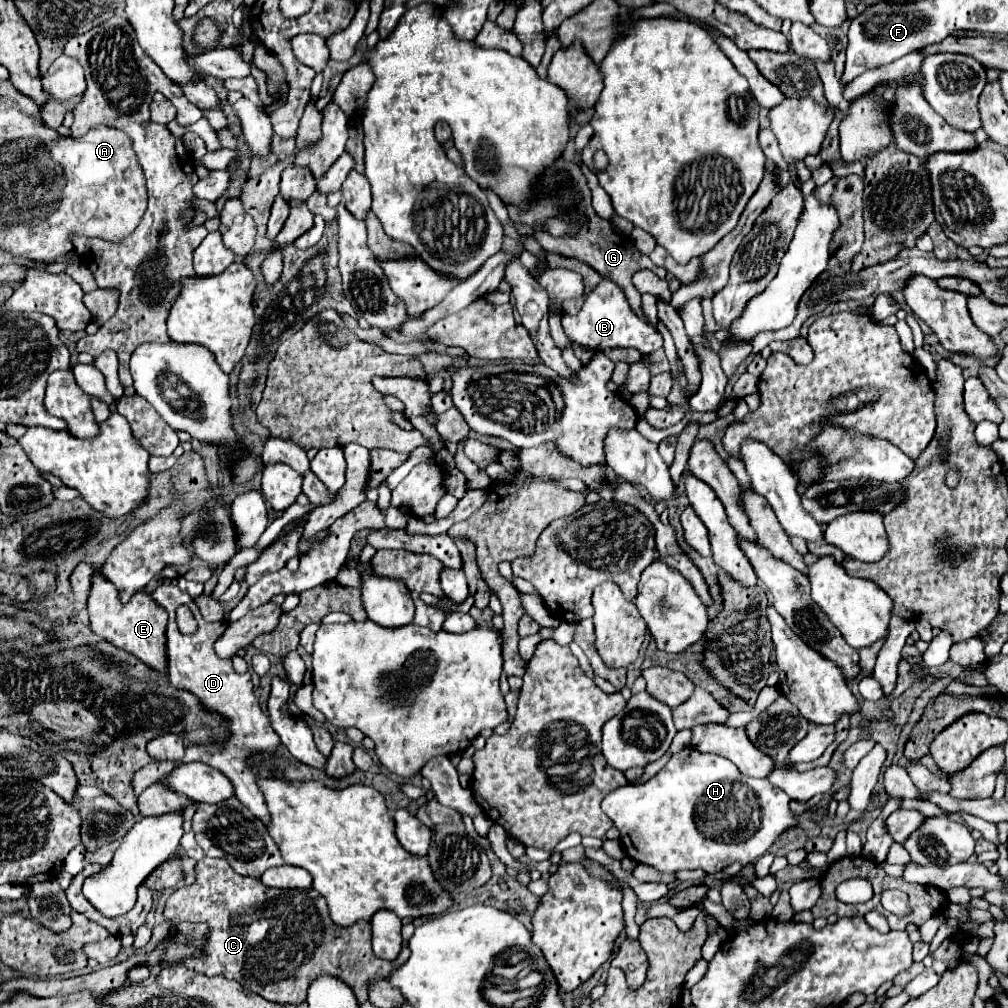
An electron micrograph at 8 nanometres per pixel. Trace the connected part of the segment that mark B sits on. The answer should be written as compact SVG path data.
M608 278L586 296L582 310L576 316L562 314L562 326L572 342L582 344L594 352L600 348L636 348L642 354L652 354L662 348L662 336L632 312L624 292Z

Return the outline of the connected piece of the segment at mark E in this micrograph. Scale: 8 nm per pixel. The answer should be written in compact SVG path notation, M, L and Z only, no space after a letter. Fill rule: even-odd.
M96 568L92 576L92 590L88 596L88 614L90 614L90 628L94 634L100 638L112 642L116 648L130 652L138 660L142 660L146 666L158 670L160 674L166 674L168 668L168 652L166 652L166 624L168 624L168 614L152 602L150 594L146 590L136 592L128 604L122 604L116 588L112 582L104 580L100 570Z

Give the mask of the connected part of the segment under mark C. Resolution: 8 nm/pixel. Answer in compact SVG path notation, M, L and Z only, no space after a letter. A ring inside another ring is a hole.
M202 858L196 866L196 884L182 886L174 890L174 894L168 898L164 908L166 918L172 920L172 924L180 922L208 922L210 926L210 938L204 944L204 958L186 958L184 966L208 976L224 976L240 982L244 988L256 992L258 996L278 1002L278 1004L302 1004L306 1000L306 990L310 982L322 974L332 974L354 990L358 1002L368 1000L368 980L374 976L388 976L394 966L400 966L408 960L410 950L404 946L402 954L396 962L380 960L372 954L372 932L368 922L358 922L356 926L344 930L342 926L336 926L330 920L328 906L324 898L314 890L278 890L278 888L266 888L256 878L240 876L232 870L232 866L226 860L218 858Z

